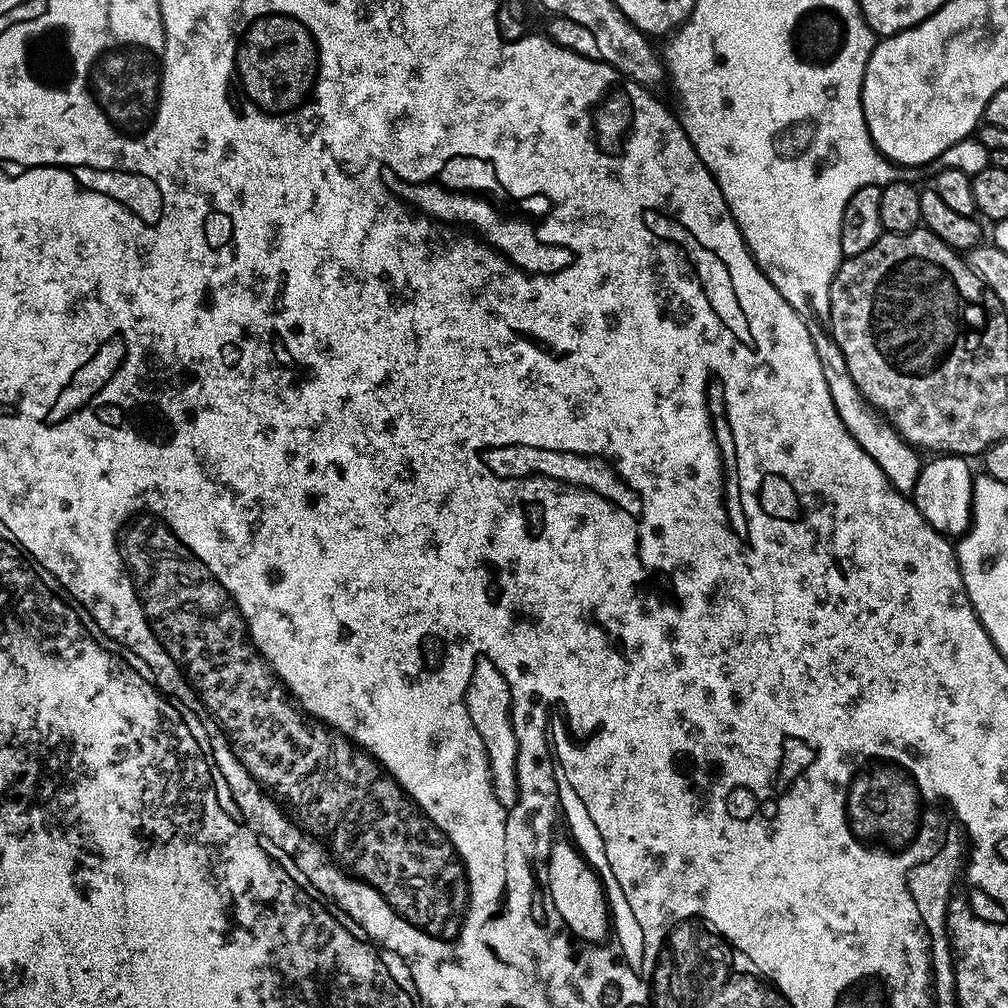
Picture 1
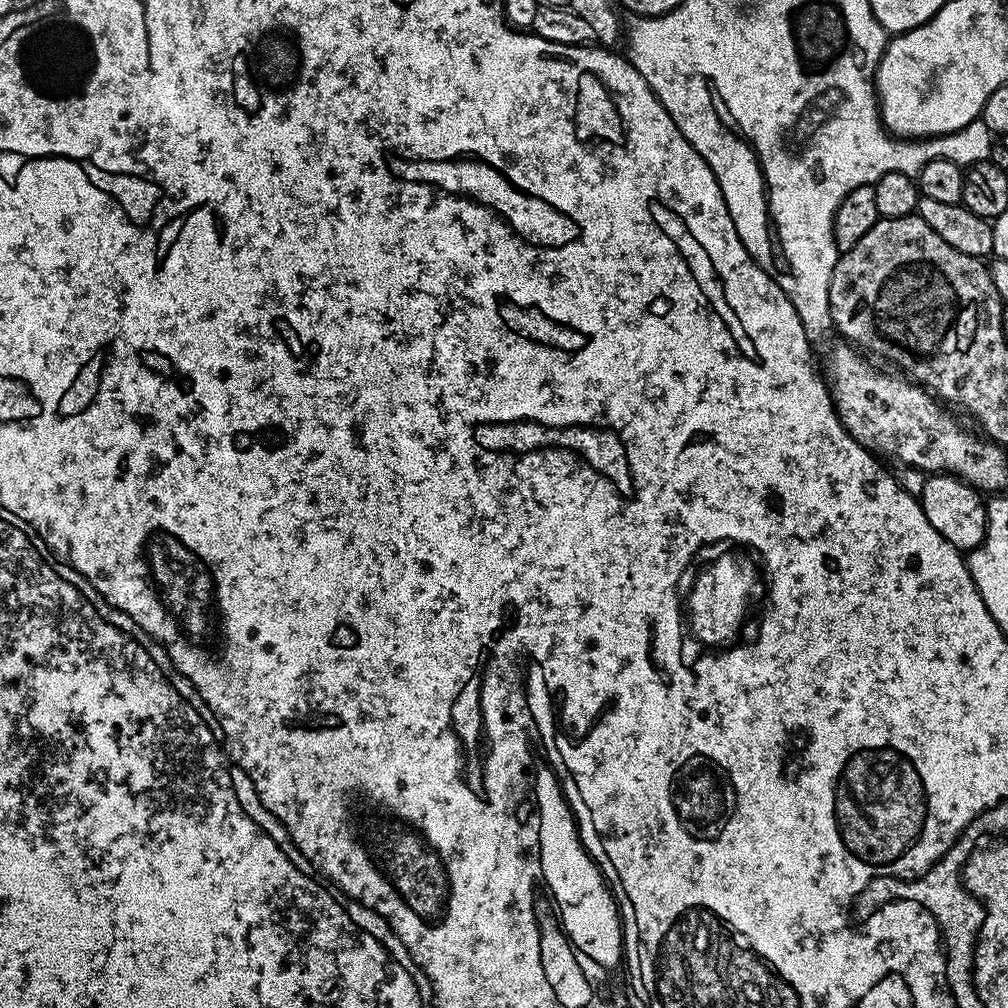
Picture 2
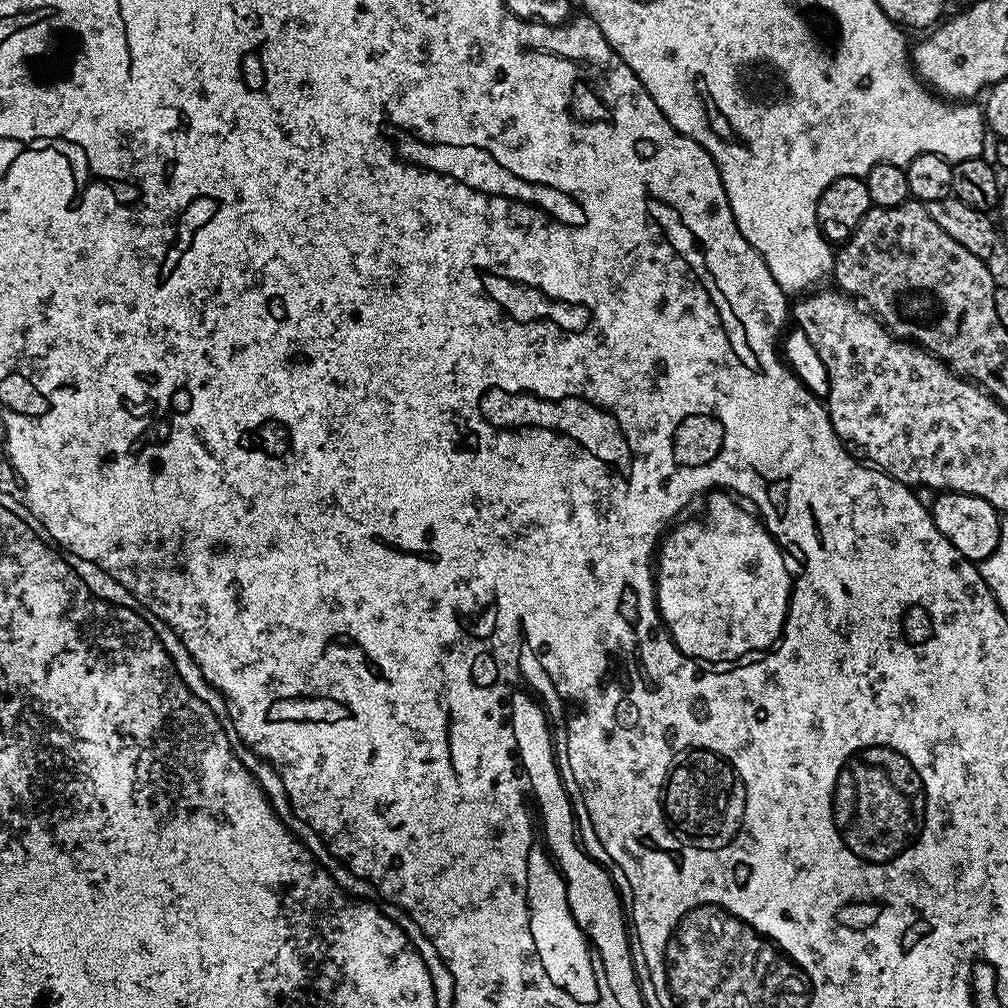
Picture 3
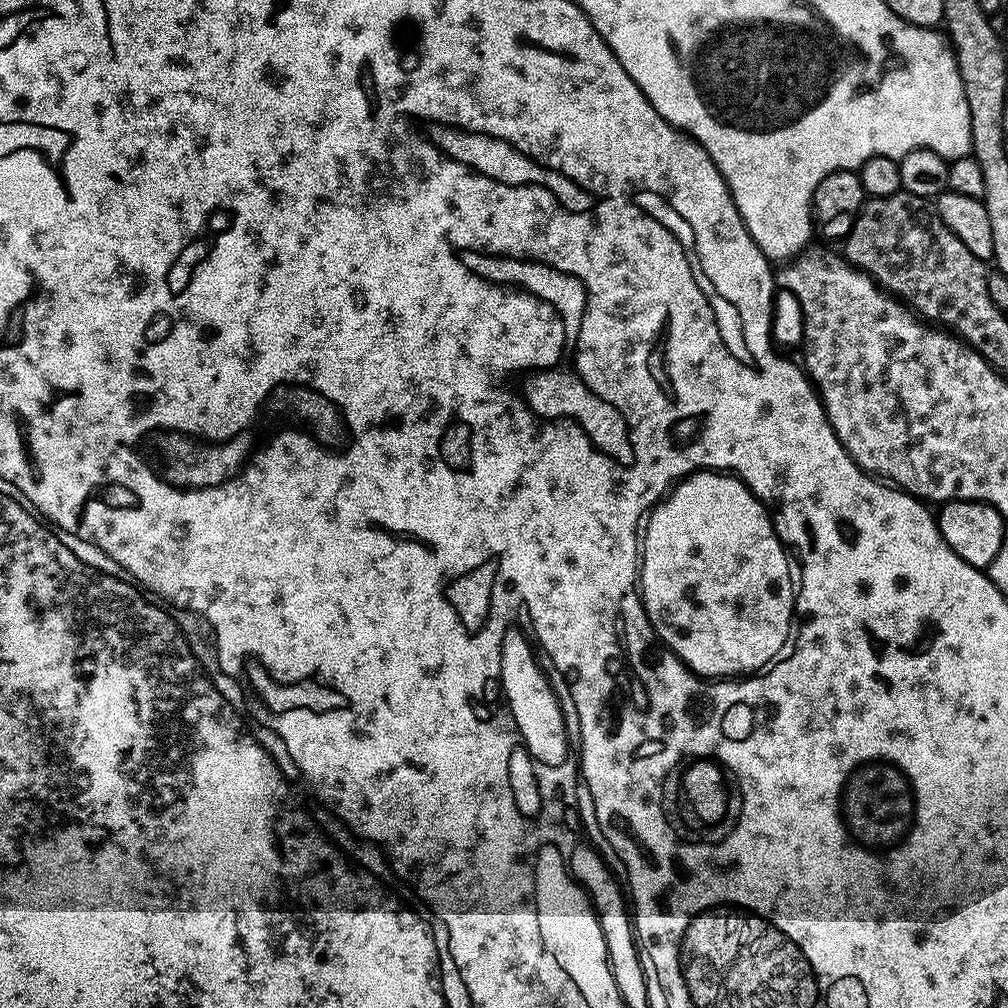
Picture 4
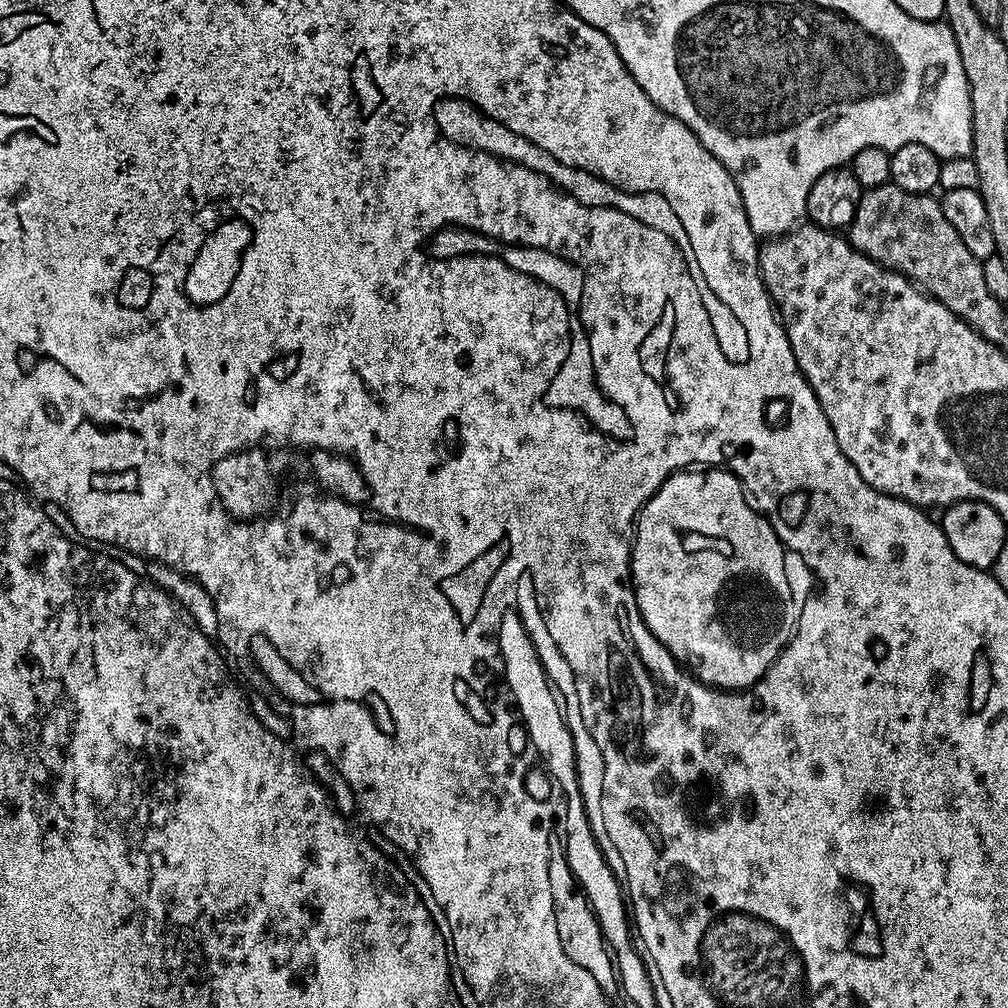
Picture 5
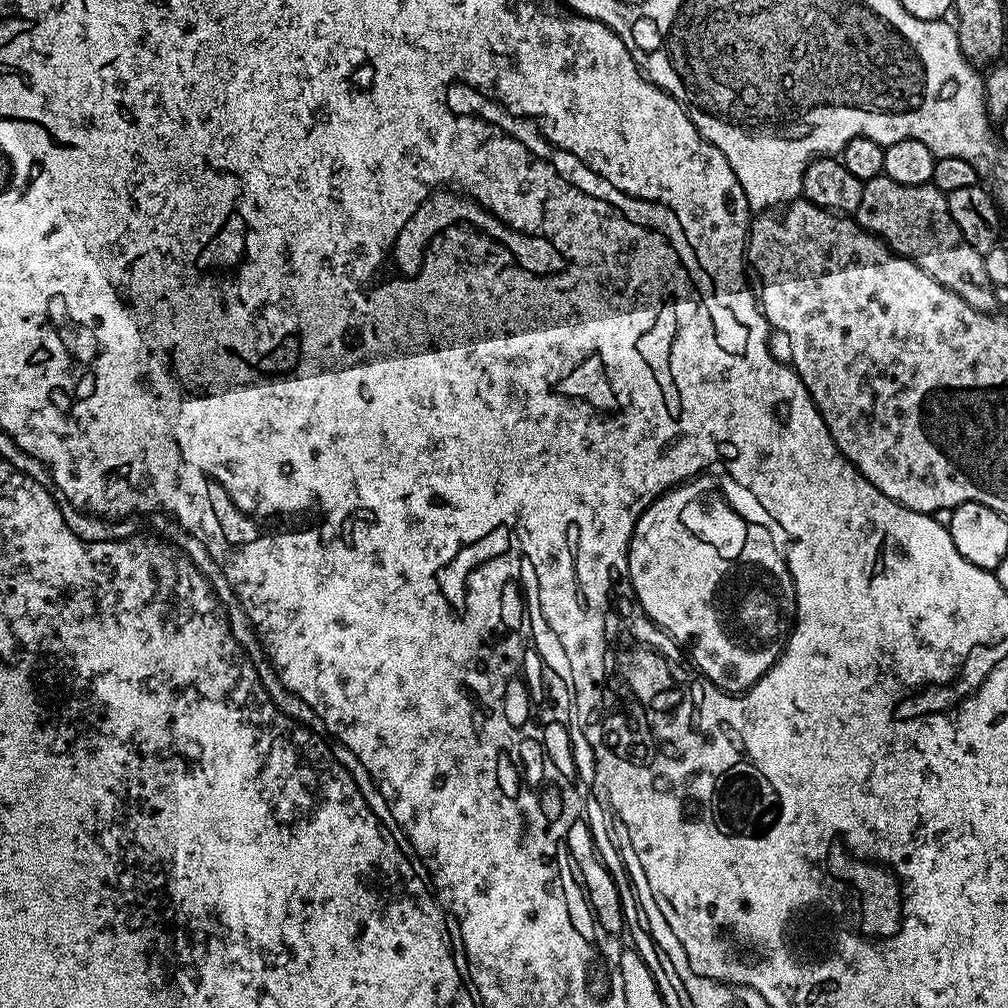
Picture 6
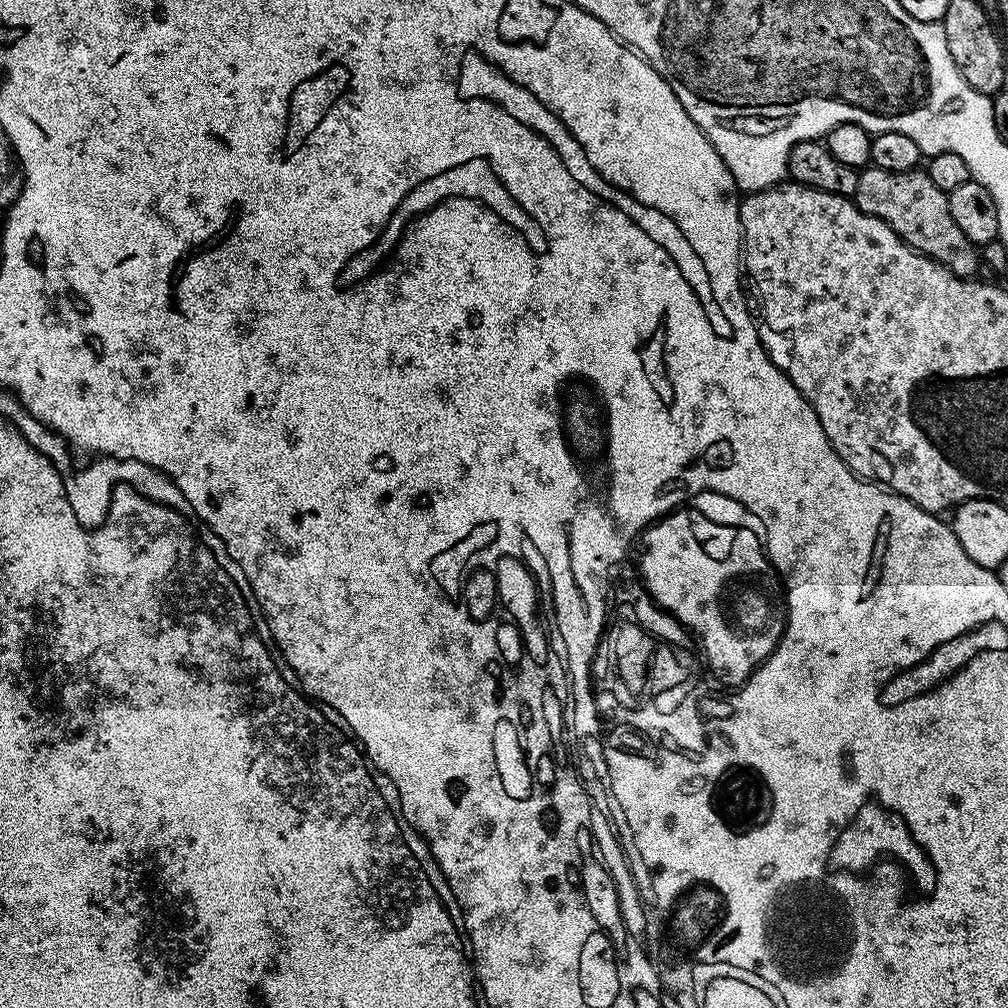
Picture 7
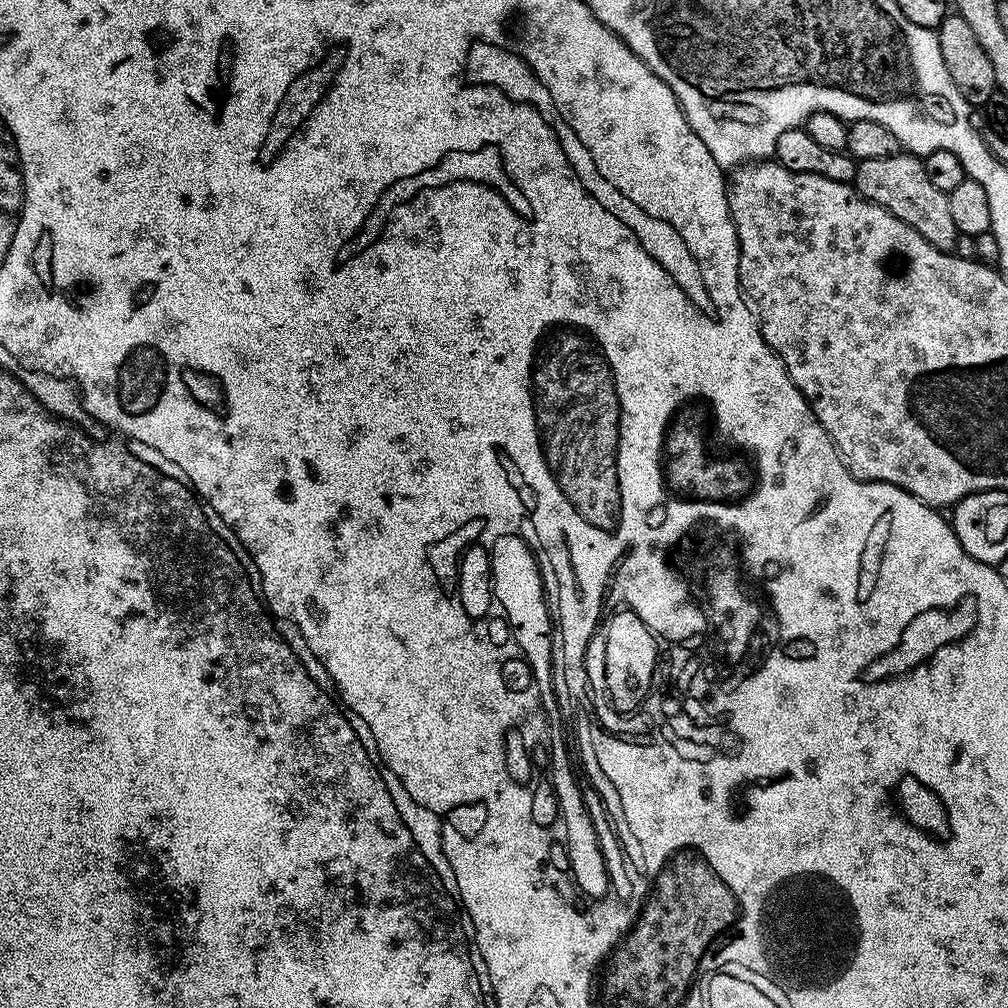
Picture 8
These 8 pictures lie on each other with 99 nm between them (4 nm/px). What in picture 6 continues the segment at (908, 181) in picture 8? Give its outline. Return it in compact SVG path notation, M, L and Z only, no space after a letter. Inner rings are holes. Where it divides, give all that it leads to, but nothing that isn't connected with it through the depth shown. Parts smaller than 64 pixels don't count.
M883 174L865 180L862 202L858 202L854 219L861 228L879 236L897 256L905 256L926 270L934 282L958 294L962 302L974 306L979 312L997 311L998 289L986 274L984 253L974 250L974 246L962 238L962 230L958 230L954 218L950 218L947 195L931 183L902 186Z

